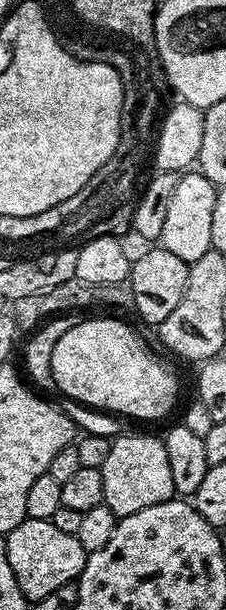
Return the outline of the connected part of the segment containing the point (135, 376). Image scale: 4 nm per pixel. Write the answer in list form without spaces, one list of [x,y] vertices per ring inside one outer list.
[[[83,317],[76,326],[60,337],[52,351],[51,372],[54,385],[73,401],[103,412],[127,414],[130,418],[162,418],[178,398],[178,382],[142,347],[140,339],[126,322],[118,318]]]

